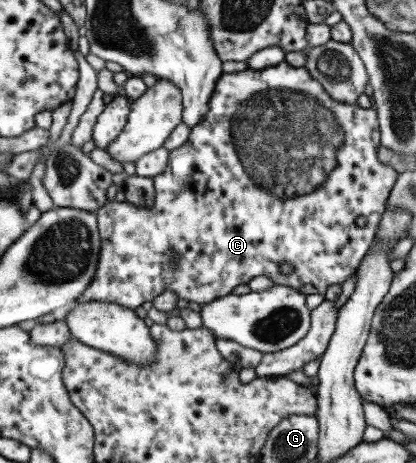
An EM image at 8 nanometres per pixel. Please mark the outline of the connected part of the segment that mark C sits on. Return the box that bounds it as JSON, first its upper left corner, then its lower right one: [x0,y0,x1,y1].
[77,61,400,310]

